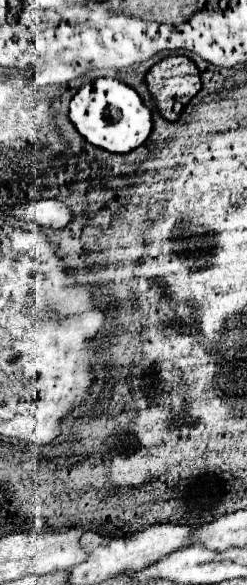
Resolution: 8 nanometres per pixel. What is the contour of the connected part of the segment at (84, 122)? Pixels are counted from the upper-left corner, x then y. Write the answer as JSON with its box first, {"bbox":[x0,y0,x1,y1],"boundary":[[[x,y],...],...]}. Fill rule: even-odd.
{"bbox":[70,79,142,153],"boundary":[[[96,79],[90,85],[84,85],[70,101],[70,121],[74,123],[74,127],[78,129],[80,135],[84,135],[84,139],[100,149],[106,149],[110,153],[122,153],[122,139],[126,139],[126,131],[130,131],[130,123],[134,123],[134,107],[130,107],[130,99],[134,99],[134,107],[138,107],[138,103],[142,103],[142,97],[128,87],[126,83],[118,81],[118,79]],[[112,113],[122,113],[120,119],[116,119]]]}

